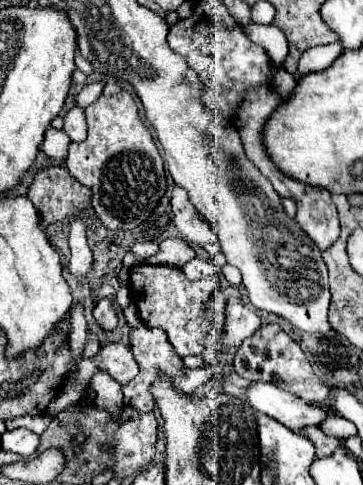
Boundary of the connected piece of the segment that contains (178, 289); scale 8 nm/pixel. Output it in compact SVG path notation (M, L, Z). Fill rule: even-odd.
M135 265L129 273L129 289L131 299L139 309L139 317L149 327L165 329L169 343L173 345L179 357L201 355L205 341L201 329L209 325L209 315L205 315L205 303L209 303L209 295L213 295L219 285L219 277L211 275L201 281L189 281L181 269L169 265Z

